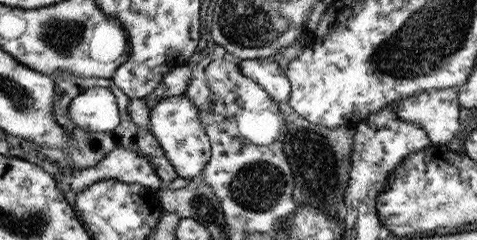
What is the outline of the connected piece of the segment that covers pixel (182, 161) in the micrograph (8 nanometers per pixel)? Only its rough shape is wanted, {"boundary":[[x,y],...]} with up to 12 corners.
{"boundary":[[183,93],[150,109],[148,130],[178,177],[201,175],[212,146]]}

